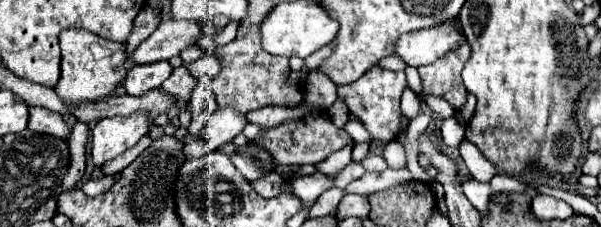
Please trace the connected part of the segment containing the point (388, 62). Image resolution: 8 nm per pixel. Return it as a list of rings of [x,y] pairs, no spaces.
[[[397,56],[385,57],[381,59],[381,61],[377,65],[383,69],[389,69],[392,71],[403,71],[407,66],[407,64]]]

